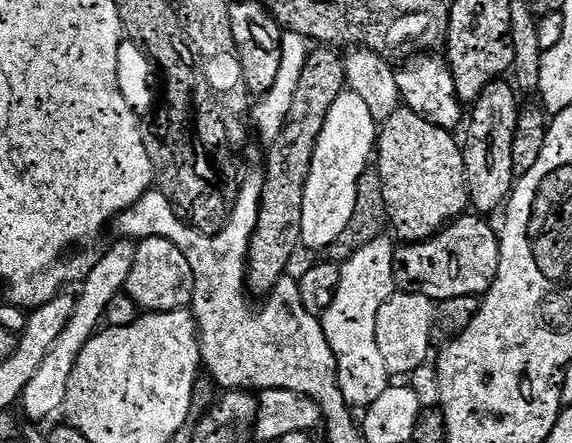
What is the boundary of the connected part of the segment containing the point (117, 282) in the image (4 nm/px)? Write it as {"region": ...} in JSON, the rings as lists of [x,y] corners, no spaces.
{"region":[[[118,240],[114,242],[98,258],[98,263],[91,265],[85,271],[84,279],[86,283],[82,286],[82,291],[77,291],[74,300],[74,311],[71,312],[64,330],[55,343],[52,344],[51,350],[44,356],[41,361],[39,370],[26,387],[23,388],[20,397],[21,413],[25,415],[31,423],[41,423],[41,418],[46,418],[49,414],[57,412],[67,401],[66,389],[70,384],[70,373],[83,348],[88,344],[88,340],[99,333],[103,325],[106,309],[112,300],[112,296],[123,293],[126,289],[128,272],[132,272],[132,263],[136,261],[137,245],[130,240]]]}

